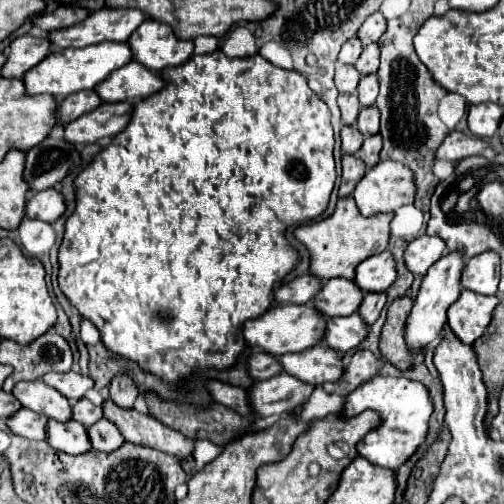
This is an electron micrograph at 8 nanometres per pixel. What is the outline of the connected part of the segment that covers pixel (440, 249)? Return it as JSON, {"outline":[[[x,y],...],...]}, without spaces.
{"outline":[[[419,236],[405,250],[405,264],[413,274],[425,274],[445,252],[445,242],[437,236]]]}

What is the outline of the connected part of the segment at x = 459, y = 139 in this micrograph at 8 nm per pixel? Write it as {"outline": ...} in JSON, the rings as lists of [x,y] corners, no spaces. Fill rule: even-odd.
{"outline":[[[451,130],[447,138],[443,140],[443,144],[439,146],[439,150],[435,152],[435,158],[437,160],[461,160],[467,156],[479,154],[485,146],[489,144],[481,138],[471,138],[471,136],[461,134],[459,130]]]}

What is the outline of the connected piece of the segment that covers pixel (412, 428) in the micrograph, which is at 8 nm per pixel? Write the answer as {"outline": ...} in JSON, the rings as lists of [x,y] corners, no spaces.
{"outline":[[[375,376],[369,382],[355,388],[343,404],[341,414],[345,418],[353,418],[363,410],[375,410],[381,416],[381,424],[373,428],[359,444],[357,454],[375,466],[397,468],[401,466],[415,450],[423,444],[427,434],[427,422],[433,412],[433,404],[429,400],[429,392],[421,382],[413,382],[407,378],[391,378],[391,376]]]}

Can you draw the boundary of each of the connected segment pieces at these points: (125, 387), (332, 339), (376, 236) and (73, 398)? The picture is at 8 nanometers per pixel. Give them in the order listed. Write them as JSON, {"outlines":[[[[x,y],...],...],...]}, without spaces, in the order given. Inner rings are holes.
{"outlines":[[[[117,374],[117,378],[113,378],[109,386],[109,394],[111,394],[111,400],[121,408],[131,408],[135,398],[139,396],[139,390],[129,374]]],[[[355,312],[343,318],[329,318],[323,342],[337,352],[347,352],[357,348],[365,336],[367,336],[367,326],[361,322],[361,316]]],[[[349,196],[337,202],[337,208],[329,218],[299,226],[293,230],[293,236],[309,250],[309,258],[311,258],[309,274],[317,276],[319,280],[329,280],[337,276],[353,280],[353,274],[359,262],[387,250],[391,218],[393,214],[377,214],[369,218],[361,216],[355,206],[355,200]]],[[[49,372],[43,376],[43,382],[47,386],[53,386],[55,390],[59,390],[71,404],[75,404],[79,398],[85,396],[85,392],[89,388],[93,388],[93,380],[89,376],[83,376],[77,372],[65,372],[65,374]]]]}

